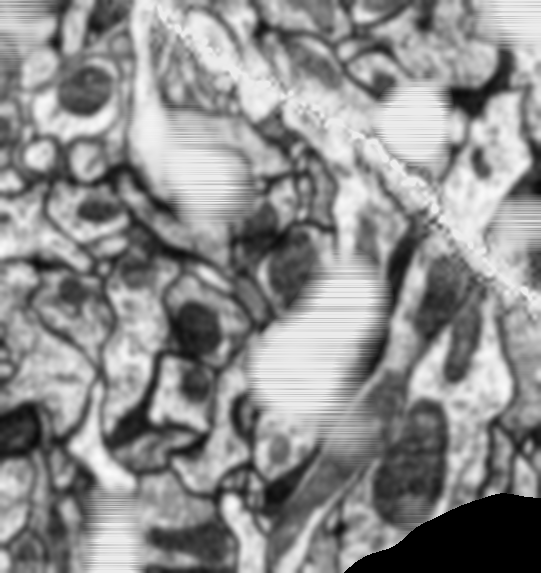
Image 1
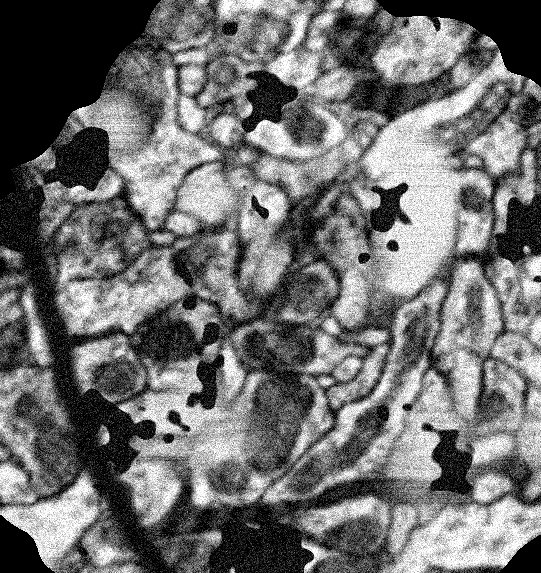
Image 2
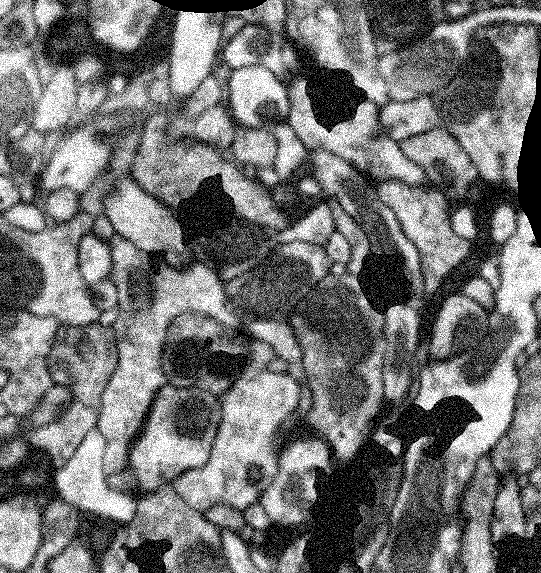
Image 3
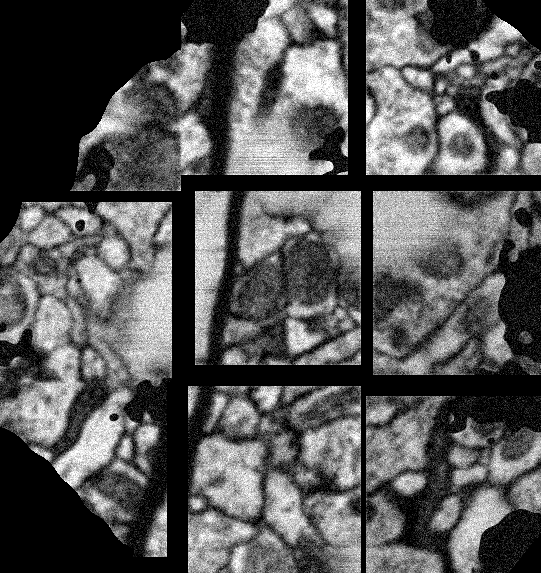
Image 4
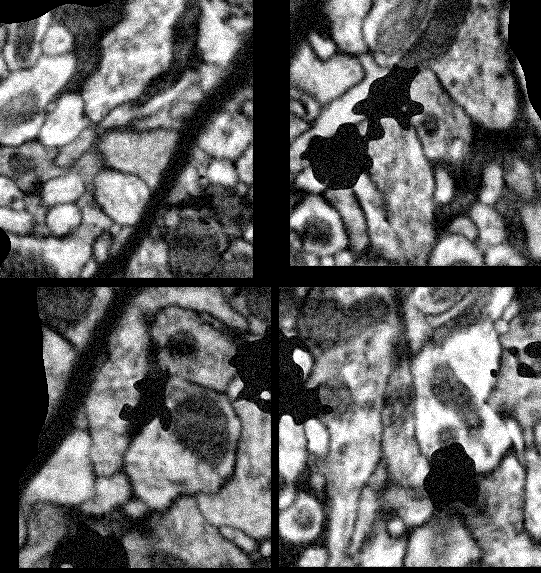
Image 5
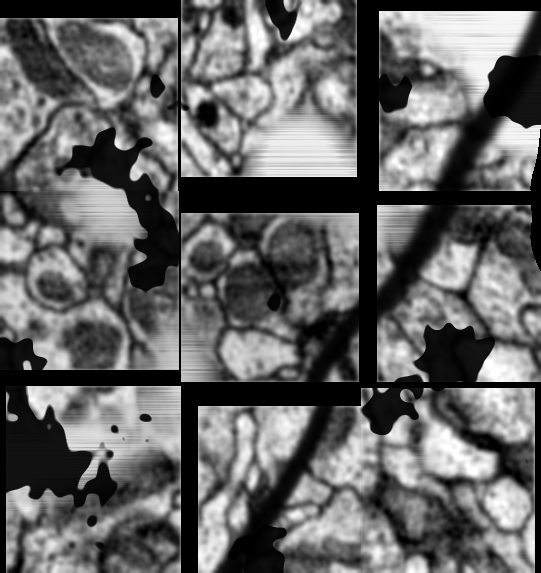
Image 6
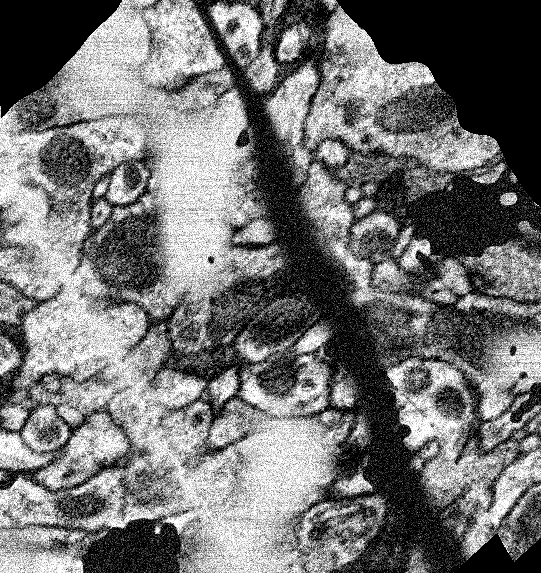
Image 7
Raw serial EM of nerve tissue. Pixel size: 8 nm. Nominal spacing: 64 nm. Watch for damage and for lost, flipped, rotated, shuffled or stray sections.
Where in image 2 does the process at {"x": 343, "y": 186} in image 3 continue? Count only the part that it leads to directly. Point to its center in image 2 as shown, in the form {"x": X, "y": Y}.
{"x": 354, "y": 451}

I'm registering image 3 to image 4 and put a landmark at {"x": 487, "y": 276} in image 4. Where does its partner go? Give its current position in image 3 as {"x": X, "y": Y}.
{"x": 379, "y": 405}

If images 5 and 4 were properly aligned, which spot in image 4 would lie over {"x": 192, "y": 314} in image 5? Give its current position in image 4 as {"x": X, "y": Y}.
{"x": 274, "y": 205}

